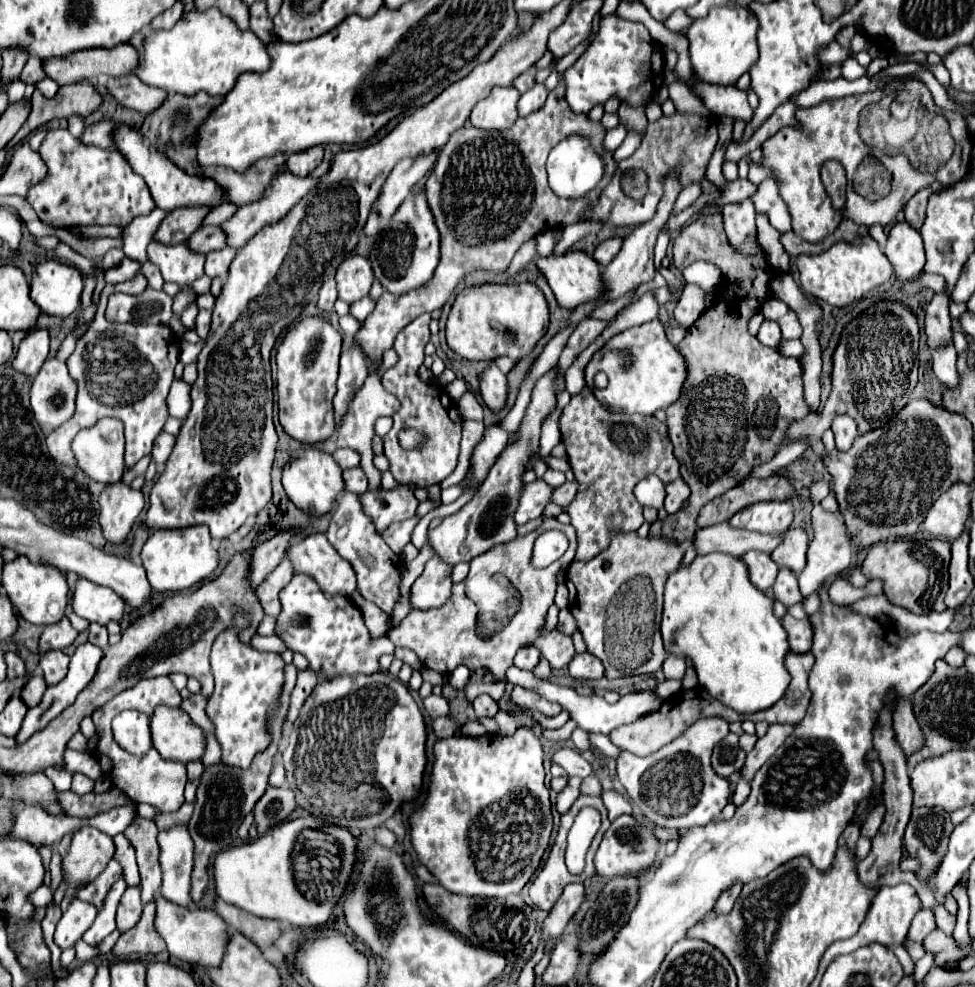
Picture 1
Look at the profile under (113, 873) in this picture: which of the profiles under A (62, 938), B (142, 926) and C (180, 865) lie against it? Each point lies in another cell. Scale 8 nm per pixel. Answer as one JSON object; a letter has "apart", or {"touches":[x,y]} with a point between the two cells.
{"A":{"touches":[88,902]},"B":"apart","C":"apart"}

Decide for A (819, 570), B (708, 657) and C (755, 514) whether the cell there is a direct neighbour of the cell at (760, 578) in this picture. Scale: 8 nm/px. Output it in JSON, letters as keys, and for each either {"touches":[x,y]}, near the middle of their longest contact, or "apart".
{"A":"apart","B":{"touches":[749,577]},"C":"apart"}

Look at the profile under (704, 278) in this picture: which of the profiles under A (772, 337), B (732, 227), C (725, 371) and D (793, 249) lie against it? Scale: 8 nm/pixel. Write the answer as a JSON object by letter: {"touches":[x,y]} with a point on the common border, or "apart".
{"A":"apart","B":"apart","C":{"touches":[707,262]},"D":"apart"}

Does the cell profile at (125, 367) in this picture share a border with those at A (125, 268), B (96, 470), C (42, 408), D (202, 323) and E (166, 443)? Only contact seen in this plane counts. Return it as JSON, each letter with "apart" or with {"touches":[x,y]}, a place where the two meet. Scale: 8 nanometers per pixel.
{"A":{"touches":[125,281]},"B":{"touches":[94,424]},"C":{"touches":[75,399]},"D":"apart","E":{"touches":[153,442]}}

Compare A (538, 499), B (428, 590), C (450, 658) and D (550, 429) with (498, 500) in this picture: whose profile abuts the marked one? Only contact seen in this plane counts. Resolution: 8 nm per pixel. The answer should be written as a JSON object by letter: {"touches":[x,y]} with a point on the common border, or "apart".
{"A":{"touches":[516,506]},"B":{"touches":[442,561]},"C":{"touches":[492,547]},"D":{"touches":[540,432]}}

